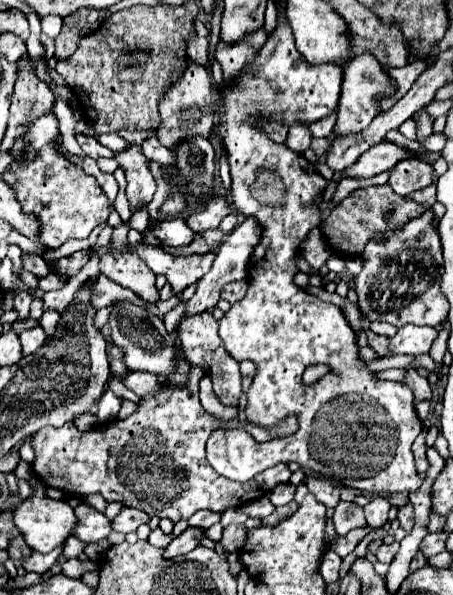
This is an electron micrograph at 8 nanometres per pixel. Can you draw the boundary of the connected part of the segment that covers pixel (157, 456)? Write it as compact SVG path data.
M189 365L189 375L183 387L173 387L171 383L163 383L163 391L159 395L143 395L137 411L129 415L127 419L113 419L107 423L101 423L93 427L91 431L79 431L73 423L65 423L63 427L43 427L31 437L31 445L35 449L35 461L33 471L39 479L43 479L49 487L57 487L69 495L91 495L101 493L107 503L117 501L125 507L135 507L139 511L145 511L149 517L167 517L173 523L181 519L189 519L199 509L231 509L241 507L253 499L263 497L269 493L275 485L287 483L291 477L291 471L287 465L279 463L263 473L259 473L255 479L237 483L231 479L221 477L211 465L207 465L205 457L205 443L215 427L219 427L219 419L215 415L209 415L201 401L199 401L199 379L205 375L203 367Z

